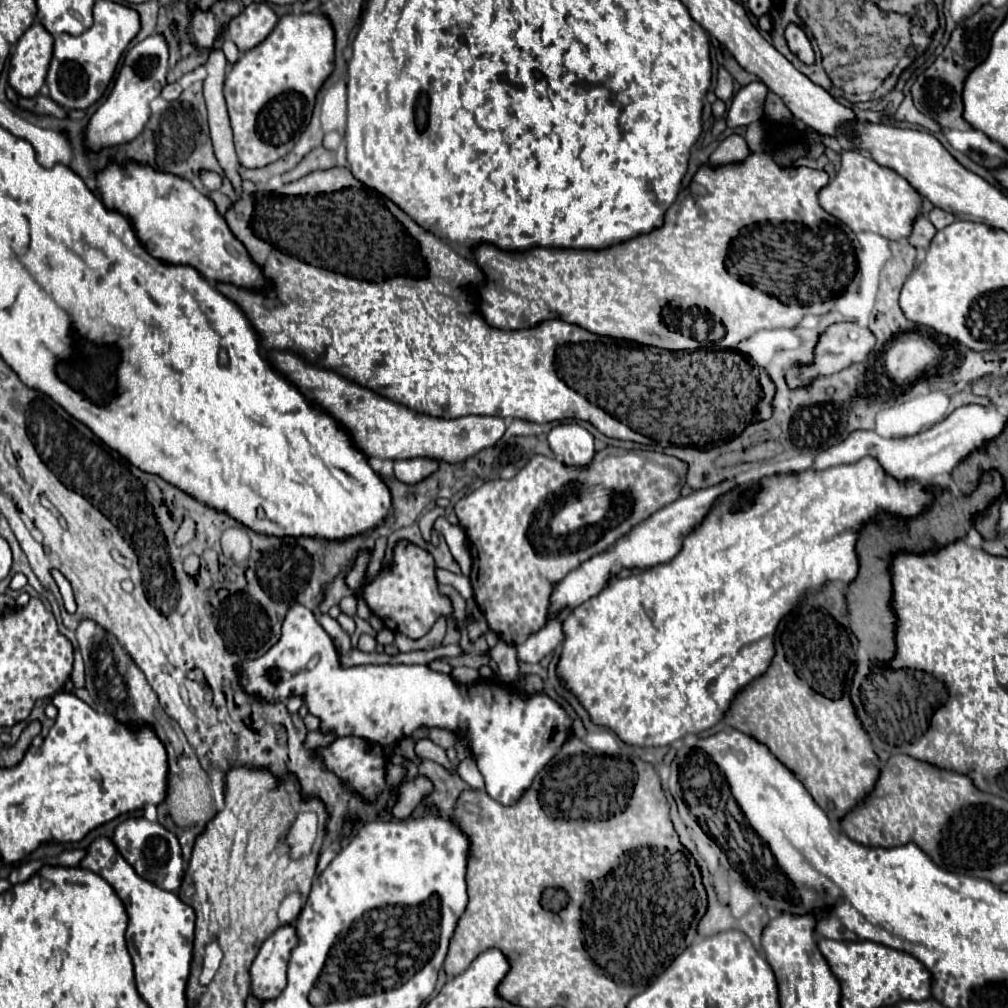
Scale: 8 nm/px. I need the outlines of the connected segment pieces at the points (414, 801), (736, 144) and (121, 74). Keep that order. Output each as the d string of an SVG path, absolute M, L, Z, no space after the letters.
M416 777L412 781L402 783L396 791L396 803L390 809L392 815L396 819L406 819L422 803L422 797L430 791L432 791L432 783L424 777Z
M730 135L710 155L710 165L720 167L720 165L730 165L730 163L742 163L748 155L750 155L750 147L746 139L740 135Z
M150 35L144 41L136 43L132 49L126 51L122 67L114 79L112 91L108 93L106 101L96 109L84 129L84 147L92 153L98 153L110 145L124 145L130 139L136 139L142 133L142 127L148 123L150 109L148 103L160 95L162 87L166 85L166 71L168 71L168 47L162 35Z

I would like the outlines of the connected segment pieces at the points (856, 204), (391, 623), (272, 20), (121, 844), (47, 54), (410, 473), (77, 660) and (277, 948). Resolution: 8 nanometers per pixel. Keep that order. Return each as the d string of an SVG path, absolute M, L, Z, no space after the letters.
M814 131L808 133L806 141L824 141L826 147L838 151L842 155L842 167L836 173L834 181L830 181L822 191L820 191L820 205L846 223L854 233L862 231L872 231L878 233L890 241L894 239L908 239L914 227L914 221L918 219L920 207L922 207L922 195L910 187L906 179L902 179L896 171L888 167L880 167L872 157L852 149L848 143L842 139L834 137L820 137Z
M398 543L394 549L394 565L388 571L382 571L372 583L364 585L364 571L368 561L370 555L360 553L346 581L354 591L362 589L370 611L380 617L388 629L400 631L410 639L420 639L432 629L438 617L452 613L450 601L438 591L438 583L434 579L434 559L428 551L408 543Z
M252 3L238 17L230 21L228 33L230 39L238 45L240 53L246 53L248 49L262 43L262 39L270 35L276 23L278 17L268 3Z
M130 817L116 827L112 843L116 845L120 855L134 867L134 871L140 877L144 877L146 881L150 881L170 893L180 889L182 879L184 879L180 845L178 845L176 835L166 831L160 823L152 823L146 817Z
M34 23L14 47L8 81L20 97L32 99L40 93L52 59L52 41L54 37L40 23Z
M402 459L402 461L394 461L394 475L398 481L410 485L410 483L420 483L422 479L426 479L426 475L432 475L434 471L438 471L438 461L432 459Z
M74 649L74 671L72 671L72 681L76 687L84 687L84 663L80 657L80 651Z
M292 925L280 927L262 943L250 967L250 979L252 979L250 991L260 1003L276 999L284 991L286 965L290 951L294 947L296 947L296 931Z

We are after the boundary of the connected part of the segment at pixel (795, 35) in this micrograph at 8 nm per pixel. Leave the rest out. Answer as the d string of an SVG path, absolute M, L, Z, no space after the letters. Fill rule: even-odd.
M790 23L786 27L786 41L788 41L788 47L790 51L806 65L812 65L816 61L816 55L814 55L814 49L812 49L812 43L808 39L808 35L804 33L804 29L800 25L794 25Z

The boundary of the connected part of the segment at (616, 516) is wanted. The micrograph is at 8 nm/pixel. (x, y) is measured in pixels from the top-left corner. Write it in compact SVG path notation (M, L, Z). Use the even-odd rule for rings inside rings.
M614 447L598 451L590 469L586 471L566 467L560 459L534 455L534 459L530 459L530 463L518 471L514 479L496 479L484 483L474 493L462 497L454 505L454 511L470 543L474 561L470 573L474 601L484 613L488 627L504 643L524 643L530 633L544 627L552 587L580 563L596 553L606 551L618 537L626 535L634 525L648 519L654 511L678 499L680 489L684 487L684 471L684 463L662 465L648 457L648 453Z

